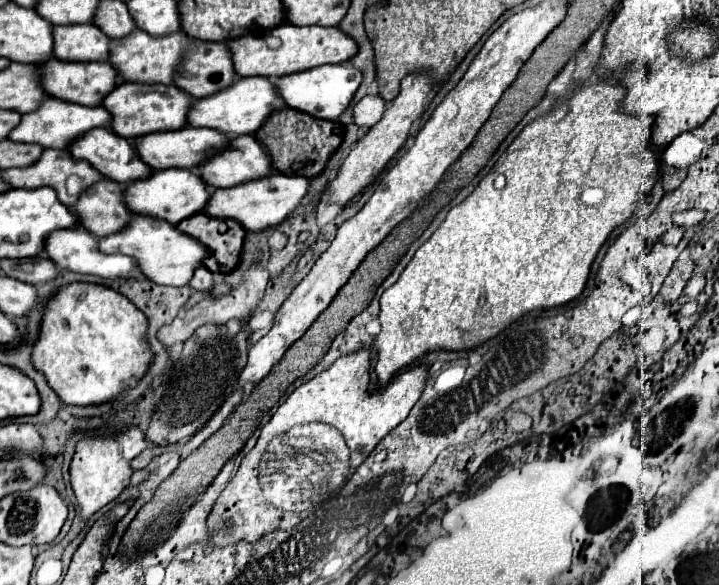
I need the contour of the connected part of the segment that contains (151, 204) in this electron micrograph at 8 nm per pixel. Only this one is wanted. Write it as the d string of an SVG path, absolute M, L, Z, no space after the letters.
M156 170L146 180L130 182L122 194L126 208L134 214L148 214L154 218L162 218L170 224L178 224L184 218L190 218L196 212L204 210L208 198L210 194L206 190L206 184L194 170Z

